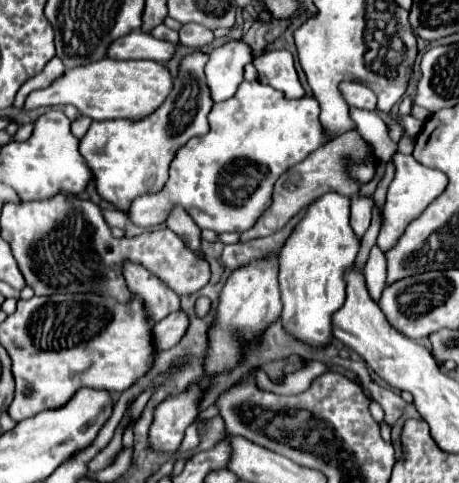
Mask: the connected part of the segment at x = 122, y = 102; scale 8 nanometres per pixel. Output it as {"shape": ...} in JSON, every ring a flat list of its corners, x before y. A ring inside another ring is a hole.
{"shape":[[101,59,93,65,85,65,81,69,65,71,51,87,43,91,35,91,25,101,25,111,45,107,45,105,73,105,81,115,87,115,95,121,109,119,131,119,141,121,151,115,161,101,173,89,173,75,169,69,155,61,117,61,117,59]]}

